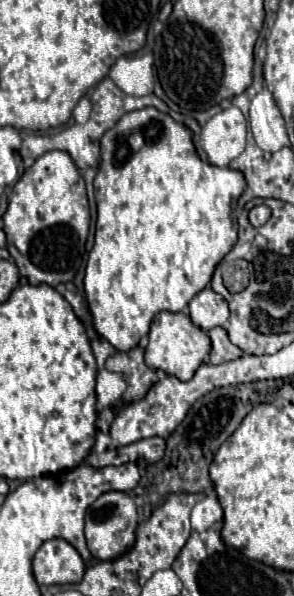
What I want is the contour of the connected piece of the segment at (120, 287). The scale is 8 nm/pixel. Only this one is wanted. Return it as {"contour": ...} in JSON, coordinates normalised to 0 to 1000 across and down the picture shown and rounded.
{"contour":[[[486,181],[486,185],[459,185],[459,188],[425,191],[391,208],[391,215],[357,221],[357,228],[344,235],[344,275],[337,275],[337,289],[330,289],[316,309],[323,309],[323,339],[330,339],[330,389],[323,389],[323,413],[303,423],[303,436],[296,436],[296,450],[289,450],[289,470],[282,470],[289,503],[296,503],[296,517],[310,523],[316,547],[330,554],[330,560],[344,567],[357,567],[391,587],[439,591],[473,577],[480,567],[493,567],[507,560],[507,544],[527,534],[527,527],[541,527],[554,520],[616,523],[670,490],[684,490],[711,480],[724,456],[731,456],[731,446],[806,406],[806,386],[786,369],[786,336],[820,329],[820,322],[833,315],[833,299],[806,285],[697,275],[663,258],[663,248],[650,238],[650,221],[622,208],[595,205],[582,195],[568,195],[527,181]]]}

